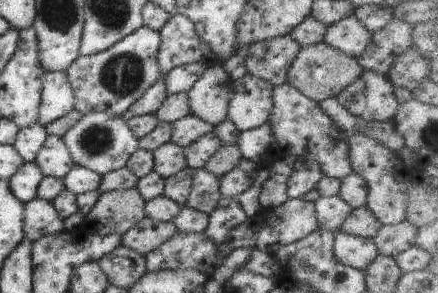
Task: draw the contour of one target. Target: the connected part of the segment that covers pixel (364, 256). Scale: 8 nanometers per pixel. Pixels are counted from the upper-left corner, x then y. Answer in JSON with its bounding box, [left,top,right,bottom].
[334,231,377,273]

